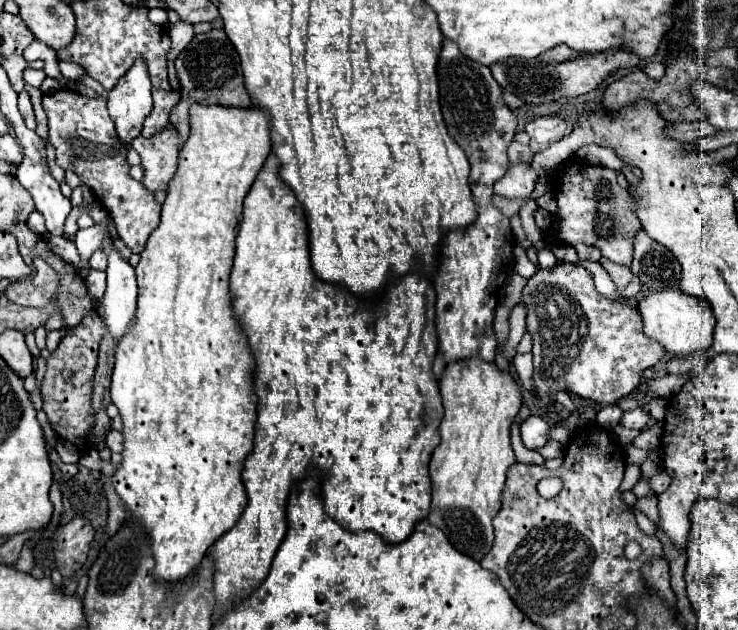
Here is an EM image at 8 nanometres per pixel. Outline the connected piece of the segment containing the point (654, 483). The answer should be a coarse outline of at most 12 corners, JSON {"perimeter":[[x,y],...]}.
{"perimeter":[[658,472],[650,478],[654,494],[664,492],[670,486],[670,476]]}

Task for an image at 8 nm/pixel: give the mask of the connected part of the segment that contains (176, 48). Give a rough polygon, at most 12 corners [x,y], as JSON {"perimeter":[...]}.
{"perimeter":[[176,22],[168,34],[172,48],[166,62],[172,62],[192,40],[194,30],[188,22]]}

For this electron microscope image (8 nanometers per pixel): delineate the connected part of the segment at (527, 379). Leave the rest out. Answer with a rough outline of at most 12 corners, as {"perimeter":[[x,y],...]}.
{"perimeter":[[532,354],[512,360],[522,386],[534,394]]}

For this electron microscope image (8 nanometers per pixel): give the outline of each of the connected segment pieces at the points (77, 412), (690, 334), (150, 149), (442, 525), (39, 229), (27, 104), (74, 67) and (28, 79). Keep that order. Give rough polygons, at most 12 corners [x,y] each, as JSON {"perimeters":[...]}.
{"perimeters":[[[96,312],[46,360],[42,410],[54,432],[86,448],[98,344]],[[654,292],[636,308],[672,358],[712,346],[706,300]],[[178,132],[134,138],[148,190],[166,190],[178,170]],[[486,362],[446,366],[432,506],[462,554],[494,544],[522,394]],[[38,210],[28,216],[28,228],[36,234],[44,234],[44,218]],[[20,92],[18,108],[28,128],[36,128],[36,116],[28,92]],[[59,61],[62,76],[77,81],[86,74],[73,62]],[[24,70],[24,82],[38,88],[46,78],[44,70]]]}

